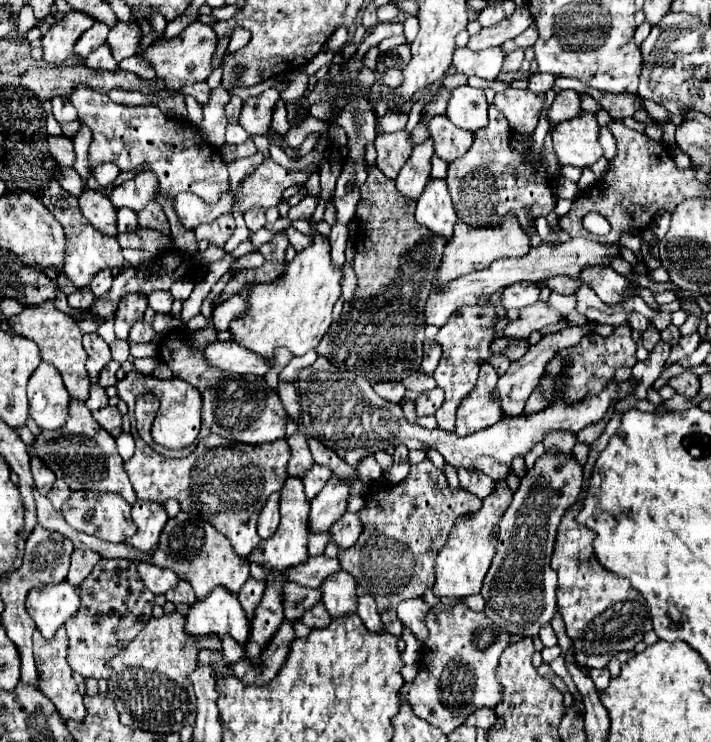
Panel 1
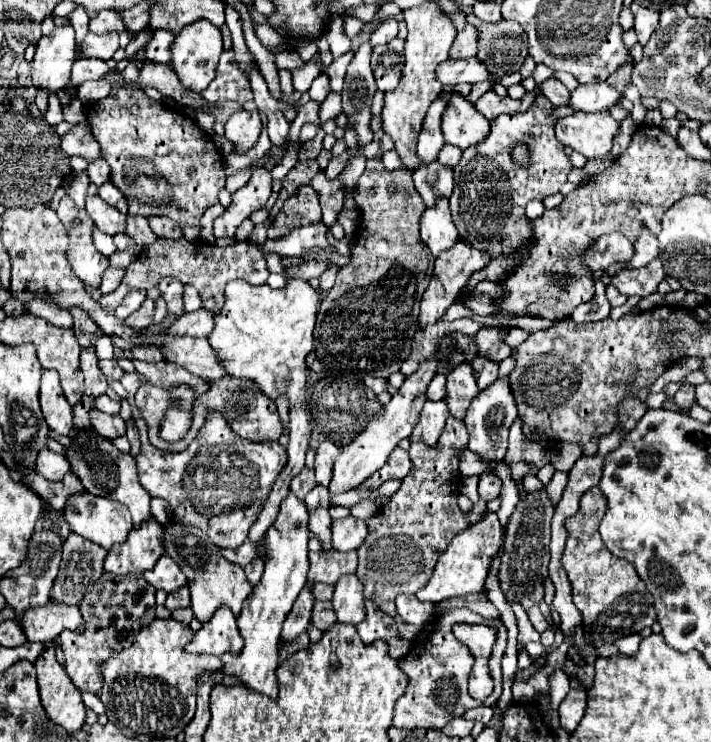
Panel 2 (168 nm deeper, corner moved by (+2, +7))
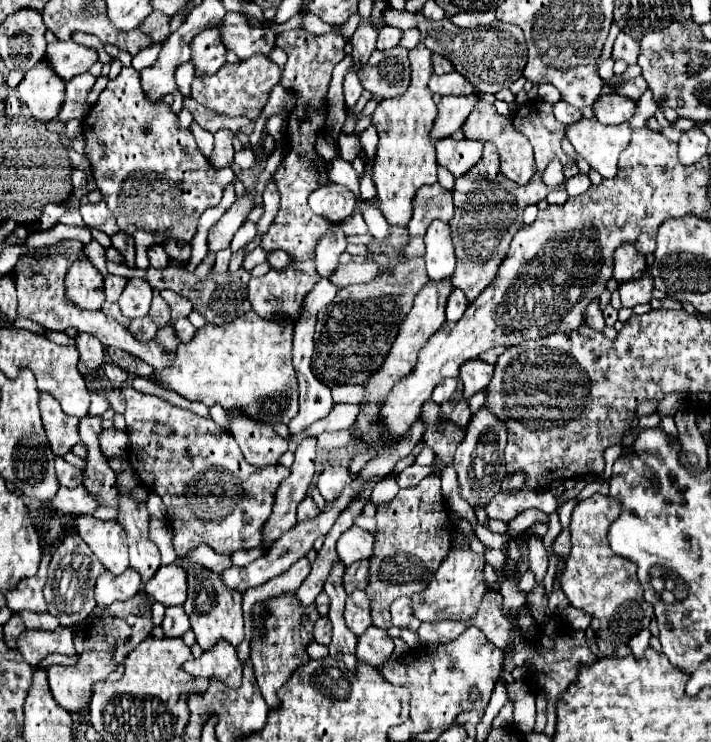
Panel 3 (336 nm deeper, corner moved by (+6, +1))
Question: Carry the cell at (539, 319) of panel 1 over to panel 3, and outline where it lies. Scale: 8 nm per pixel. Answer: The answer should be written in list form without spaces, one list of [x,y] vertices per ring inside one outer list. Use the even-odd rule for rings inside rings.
[[[480,359],[466,361],[460,369],[460,379],[464,383],[464,391],[462,391],[464,397],[472,397],[478,391],[482,391],[490,383],[492,373],[494,373],[494,365],[490,363],[484,363]]]

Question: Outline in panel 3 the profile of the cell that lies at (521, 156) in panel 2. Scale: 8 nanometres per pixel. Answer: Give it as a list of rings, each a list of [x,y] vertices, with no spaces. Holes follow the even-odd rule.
[[[480,101],[478,107],[472,111],[472,115],[468,117],[468,121],[462,127],[464,139],[472,139],[472,141],[490,141],[498,147],[500,153],[500,168],[504,177],[508,177],[510,181],[518,183],[518,185],[526,185],[530,181],[530,177],[536,171],[533,149],[529,140],[514,131],[512,127],[512,119],[510,117],[502,117],[496,113],[496,108],[492,104],[487,104],[485,101]]]

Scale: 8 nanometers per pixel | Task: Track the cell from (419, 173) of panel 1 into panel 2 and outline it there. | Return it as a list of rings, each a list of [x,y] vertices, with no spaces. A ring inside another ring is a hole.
[[[436,99],[424,117],[424,123],[422,123],[422,129],[418,135],[418,147],[416,147],[416,153],[418,153],[418,159],[422,161],[422,165],[430,165],[430,161],[434,161],[438,157],[438,153],[444,145],[442,127],[440,127],[444,109],[446,109],[446,99]]]

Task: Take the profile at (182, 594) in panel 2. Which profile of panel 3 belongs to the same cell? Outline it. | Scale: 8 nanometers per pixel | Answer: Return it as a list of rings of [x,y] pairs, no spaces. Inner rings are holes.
[[[182,605],[166,609],[166,617],[162,621],[164,637],[182,637],[188,629],[190,629],[190,621],[186,619]]]

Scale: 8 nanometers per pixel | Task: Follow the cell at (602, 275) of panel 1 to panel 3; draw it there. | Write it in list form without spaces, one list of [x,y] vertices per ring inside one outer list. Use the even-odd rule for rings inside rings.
[[[646,269],[646,273],[644,273],[644,277],[642,279],[638,279],[638,281],[630,281],[630,283],[620,283],[620,299],[622,299],[622,307],[636,307],[636,305],[640,305],[640,303],[650,303],[650,299],[652,299],[652,289],[654,289],[654,285],[652,285],[652,279],[650,279],[650,275],[648,275],[648,269]]]

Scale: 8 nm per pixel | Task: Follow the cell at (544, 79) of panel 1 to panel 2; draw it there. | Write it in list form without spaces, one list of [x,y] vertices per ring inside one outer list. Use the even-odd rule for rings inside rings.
[[[548,77],[544,83],[538,85],[542,89],[542,95],[546,95],[550,99],[552,105],[566,105],[570,99],[570,91],[556,79],[556,77]]]

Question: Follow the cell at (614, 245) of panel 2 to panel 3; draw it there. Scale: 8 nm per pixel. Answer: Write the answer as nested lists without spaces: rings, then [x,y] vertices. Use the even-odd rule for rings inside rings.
[[[624,243],[614,253],[614,279],[618,283],[630,281],[638,271],[646,271],[646,257],[634,245]]]

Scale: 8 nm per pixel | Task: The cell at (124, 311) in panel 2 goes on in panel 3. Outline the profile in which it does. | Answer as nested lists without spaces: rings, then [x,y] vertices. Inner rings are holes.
[[[134,275],[128,279],[128,285],[118,303],[126,317],[136,319],[136,317],[144,317],[148,313],[150,301],[152,301],[152,287],[146,283],[146,279],[142,275]]]

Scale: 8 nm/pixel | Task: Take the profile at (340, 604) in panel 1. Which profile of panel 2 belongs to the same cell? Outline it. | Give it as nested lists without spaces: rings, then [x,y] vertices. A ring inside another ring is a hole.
[[[346,575],[338,579],[334,587],[332,605],[340,623],[358,625],[364,619],[366,615],[364,593],[362,593],[362,583],[358,581],[356,575]]]

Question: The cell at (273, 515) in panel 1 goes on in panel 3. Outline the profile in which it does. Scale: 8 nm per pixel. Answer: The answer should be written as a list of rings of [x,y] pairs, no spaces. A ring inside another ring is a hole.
[[[254,311],[236,317],[226,325],[206,325],[196,331],[190,343],[180,343],[174,363],[154,371],[154,379],[176,391],[188,401],[200,401],[206,407],[214,403],[226,411],[242,411],[260,423],[290,423],[298,413],[298,381],[292,367],[294,325],[282,321],[264,321]]]

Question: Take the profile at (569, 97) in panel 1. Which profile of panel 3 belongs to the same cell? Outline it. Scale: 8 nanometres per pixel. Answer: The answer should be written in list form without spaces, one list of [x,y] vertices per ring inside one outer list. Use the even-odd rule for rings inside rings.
[[[610,93],[610,95],[602,95],[594,103],[594,111],[600,123],[620,125],[620,123],[626,123],[636,113],[636,101]]]

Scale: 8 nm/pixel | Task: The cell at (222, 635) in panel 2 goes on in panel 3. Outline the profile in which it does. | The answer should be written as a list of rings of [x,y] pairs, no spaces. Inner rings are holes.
[[[218,643],[202,657],[188,661],[184,665],[184,671],[194,677],[204,677],[204,679],[214,677],[230,689],[238,689],[242,683],[242,665],[238,661],[236,649],[230,643]]]

